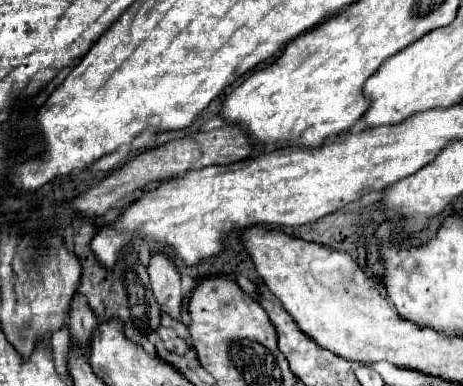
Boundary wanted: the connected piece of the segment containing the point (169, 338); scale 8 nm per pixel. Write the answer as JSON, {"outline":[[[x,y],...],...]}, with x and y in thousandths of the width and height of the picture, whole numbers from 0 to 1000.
{"outline":[[[346,847],[341,868],[354,883],[354,894],[359,894],[363,909],[380,909],[380,878],[384,878],[384,868],[380,868],[380,858],[371,847]]]}

